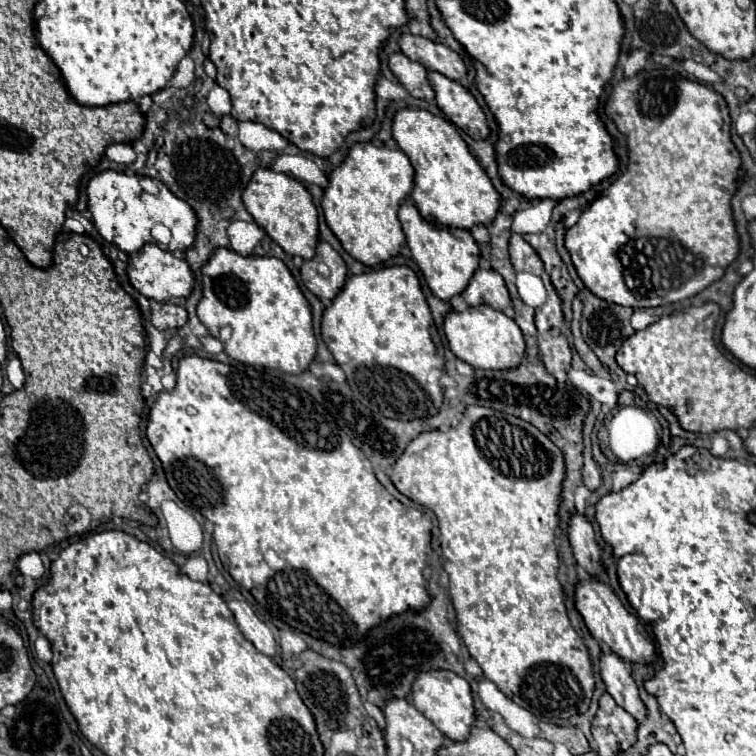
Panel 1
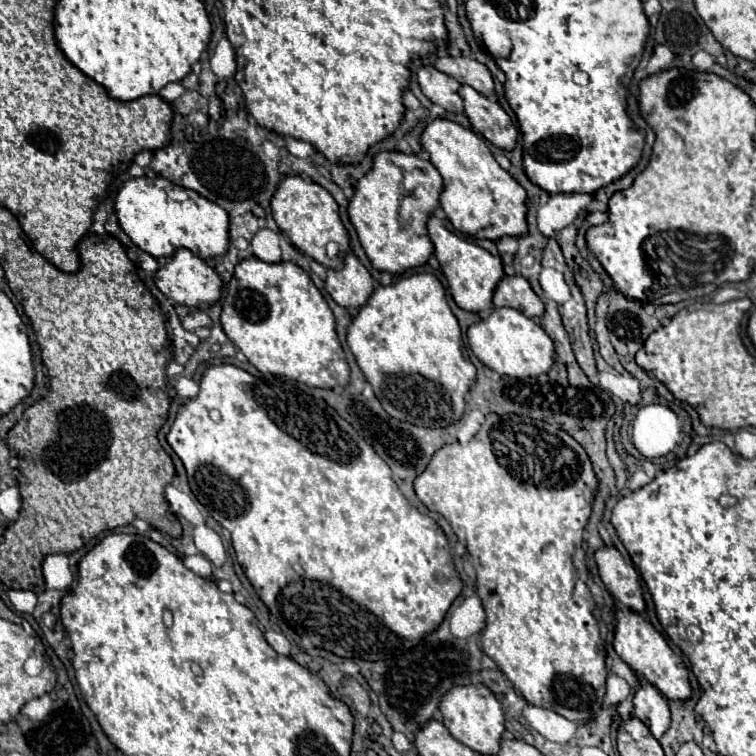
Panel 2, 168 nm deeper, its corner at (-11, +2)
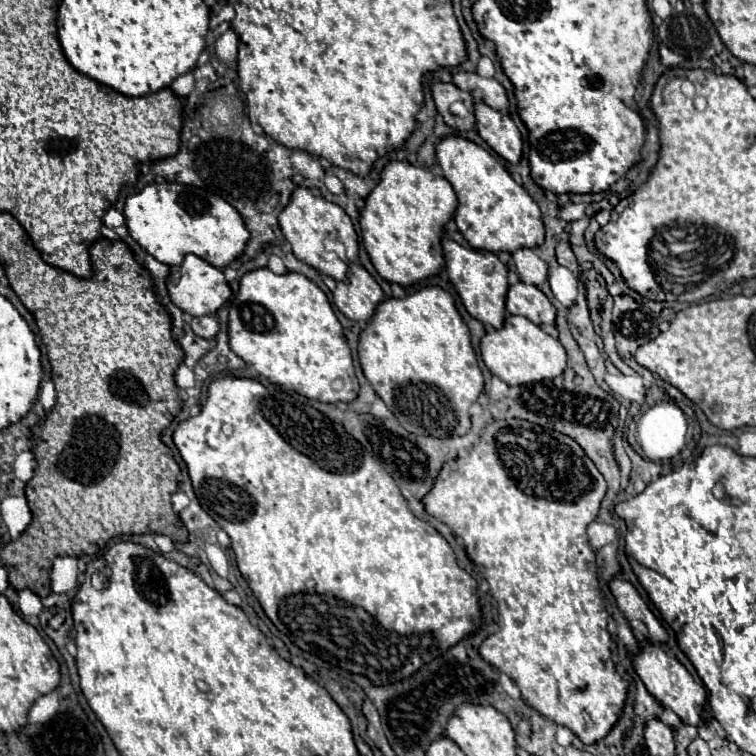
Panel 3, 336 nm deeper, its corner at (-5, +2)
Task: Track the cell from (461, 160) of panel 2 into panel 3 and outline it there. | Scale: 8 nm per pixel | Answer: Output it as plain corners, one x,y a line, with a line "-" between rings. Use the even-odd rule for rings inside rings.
448,135
436,143
436,159
458,197
454,221
460,233
466,233
470,247
492,253
512,253
520,247
536,247
544,241
544,225
538,205
486,149
464,137

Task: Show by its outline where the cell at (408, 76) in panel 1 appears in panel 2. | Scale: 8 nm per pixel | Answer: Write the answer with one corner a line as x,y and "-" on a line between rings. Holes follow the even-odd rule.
428,65
428,67
422,67
418,71
418,83
420,83
424,95
432,103
442,105
450,113
462,113
464,111
462,99
458,95
460,83
456,79
452,79
450,75
444,75
436,67

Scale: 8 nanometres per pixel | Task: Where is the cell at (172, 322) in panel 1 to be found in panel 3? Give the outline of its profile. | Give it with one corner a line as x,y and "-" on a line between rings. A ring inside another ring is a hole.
212,315
194,317
190,327
198,337
204,337
204,339
214,339
214,335
218,333
218,321

